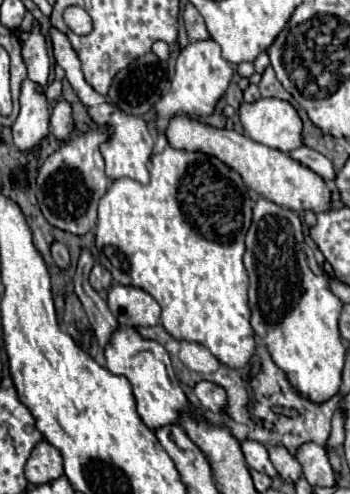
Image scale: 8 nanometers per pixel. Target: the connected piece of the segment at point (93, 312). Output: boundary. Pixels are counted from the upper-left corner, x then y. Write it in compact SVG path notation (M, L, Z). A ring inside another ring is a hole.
M81 249L81 255L79 255L79 261L77 261L77 271L75 271L75 277L73 277L73 283L75 283L75 293L93 325L93 331L99 339L99 347L103 349L111 331L117 329L117 319L111 315L105 299L101 299L101 295L89 285L89 271L93 267L93 255L89 249Z

